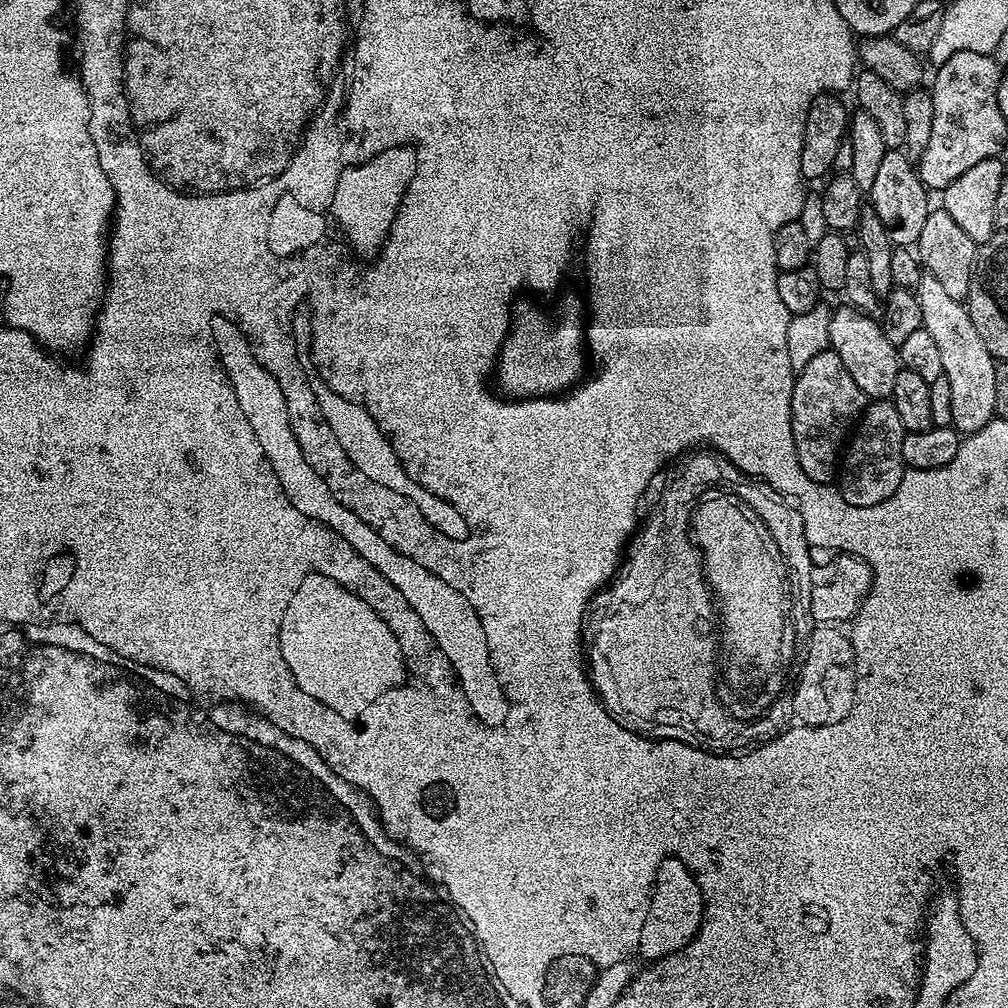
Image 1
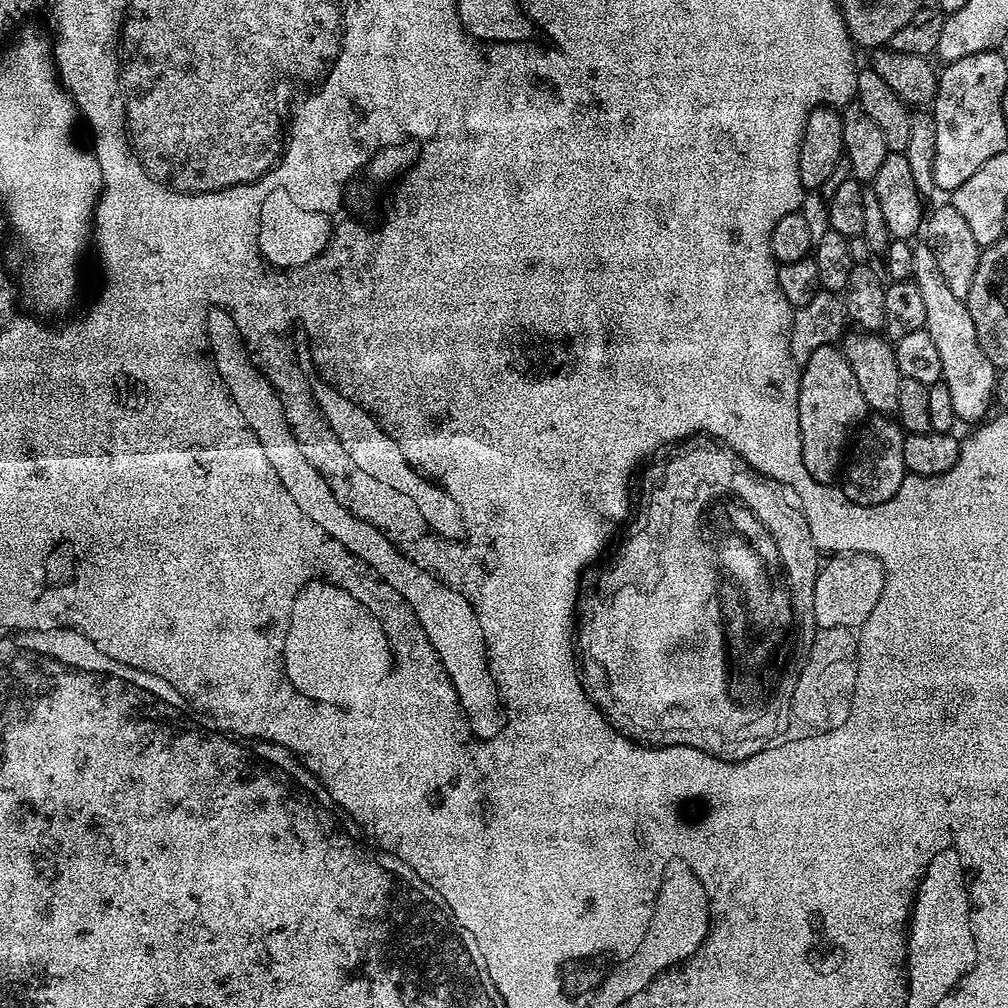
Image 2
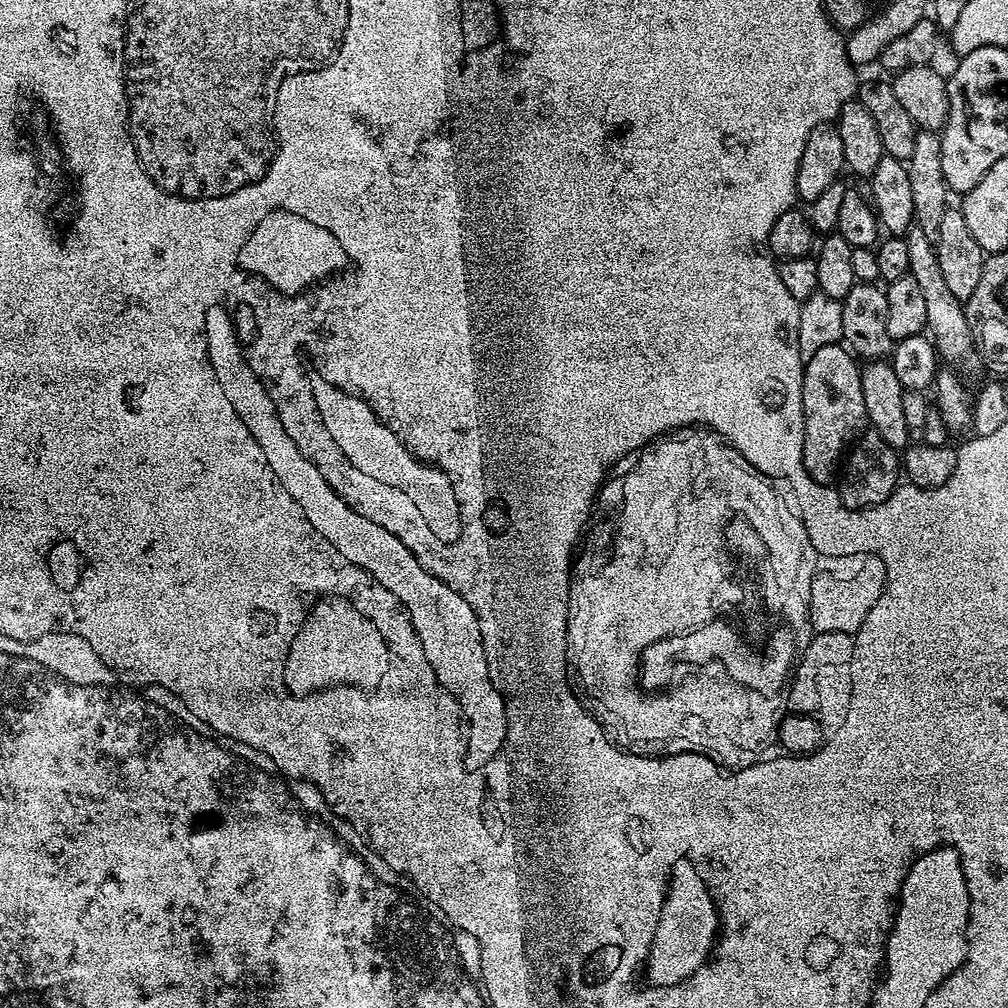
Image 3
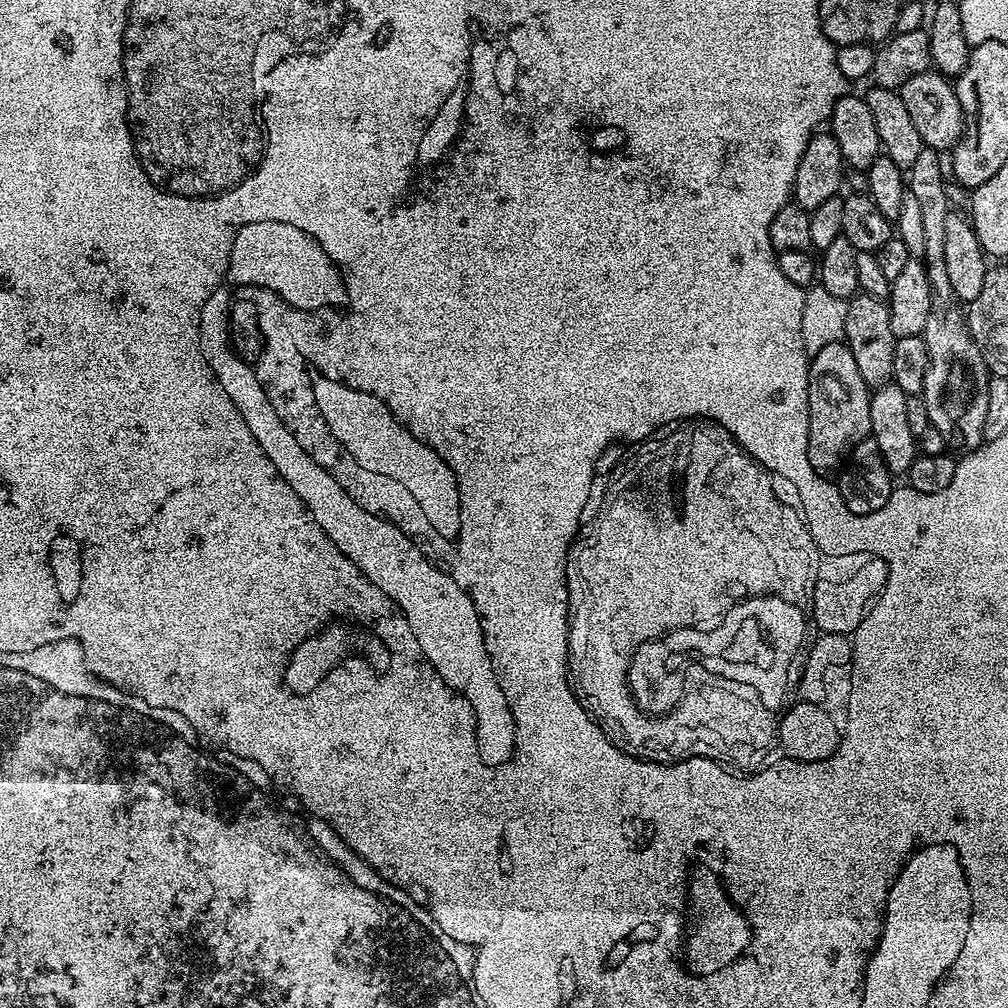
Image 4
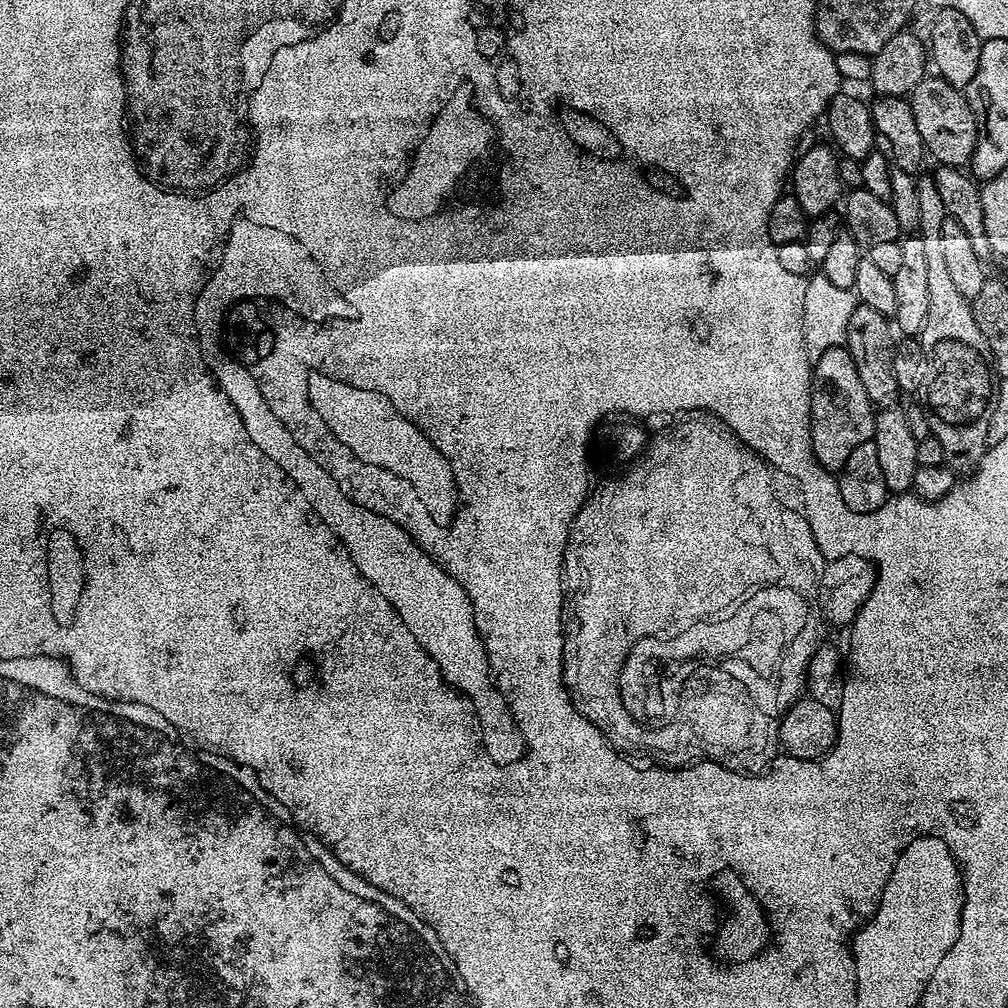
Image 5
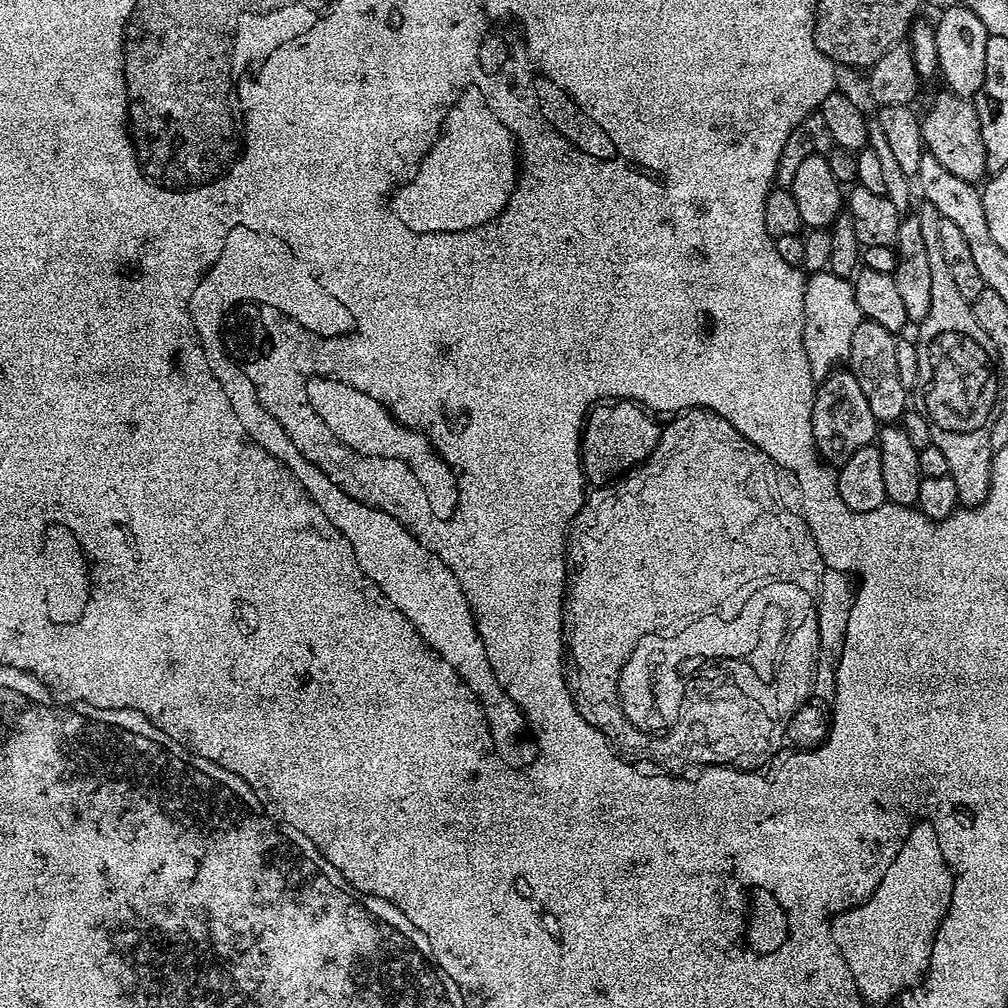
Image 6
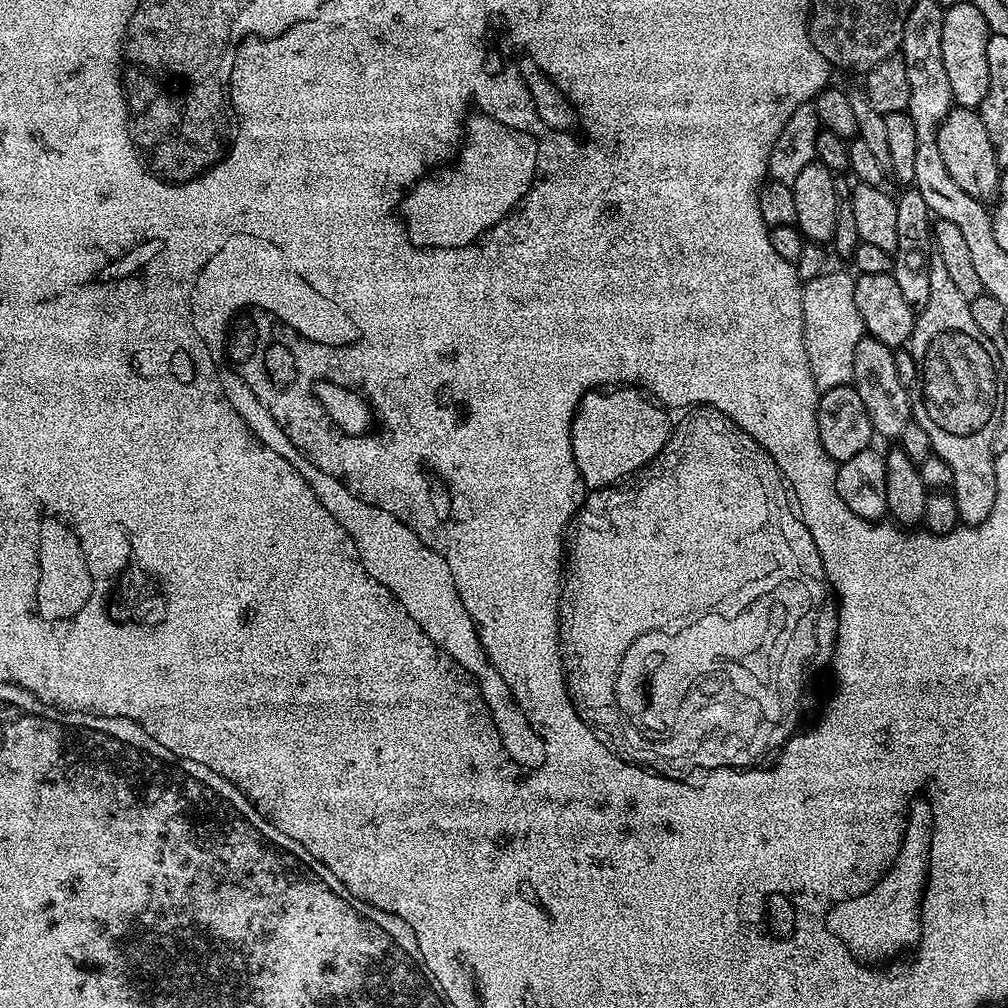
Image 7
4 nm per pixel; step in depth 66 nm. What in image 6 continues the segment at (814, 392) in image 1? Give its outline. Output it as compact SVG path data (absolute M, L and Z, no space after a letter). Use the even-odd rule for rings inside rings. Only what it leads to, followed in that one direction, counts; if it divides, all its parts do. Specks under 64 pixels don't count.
M834 371L817 383L812 429L821 460L832 466L845 464L854 454L858 454L858 450L869 447L877 439L878 421L870 412L869 403L850 371Z

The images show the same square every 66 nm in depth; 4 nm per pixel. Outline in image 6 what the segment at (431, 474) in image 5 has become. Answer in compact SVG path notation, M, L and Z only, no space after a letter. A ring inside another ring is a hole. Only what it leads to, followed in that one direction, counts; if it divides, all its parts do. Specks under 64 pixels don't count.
M336 388L336 396L328 396L328 424L336 424L336 436L364 436L364 440L352 440L356 448L372 448L372 452L388 452L388 456L400 456L400 460L408 460L416 472L424 472L424 488L432 492L432 496L440 496L440 516L448 516L452 512L452 504L456 504L456 488L452 488L452 476L448 476L448 468L428 452L428 444L420 440L420 436L412 436L412 432L404 432L404 428L396 428L388 416L384 416L384 408L376 404L372 408L372 400L368 396L360 396L356 400L356 408L360 408L360 420L352 420L360 432L352 432L352 424L344 424L344 412L352 412L352 388ZM368 408L372 408L372 416L368 416ZM372 428L372 432L368 432ZM368 436L372 436L372 444L368 444Z

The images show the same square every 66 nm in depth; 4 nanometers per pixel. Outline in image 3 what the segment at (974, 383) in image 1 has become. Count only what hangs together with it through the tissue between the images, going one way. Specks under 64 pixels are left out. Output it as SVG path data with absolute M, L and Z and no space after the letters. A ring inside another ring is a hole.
M912 226L906 233L906 247L910 253L910 275L922 286L922 295L926 301L926 314L928 315L927 335L935 344L941 357L947 358L954 364L964 364L974 356L974 341L968 319L964 313L964 304L946 287L942 279L942 270L938 266L936 246L933 237L927 236L922 229Z

